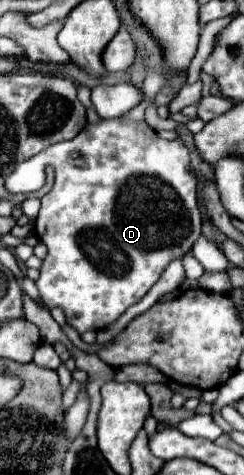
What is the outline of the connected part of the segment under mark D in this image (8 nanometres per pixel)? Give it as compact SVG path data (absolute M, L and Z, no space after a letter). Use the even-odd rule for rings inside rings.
M111 118L87 124L77 138L53 144L45 154L55 170L55 184L41 198L41 210L35 220L35 234L49 248L37 288L45 306L59 306L67 316L67 324L79 334L103 330L131 304L139 302L167 264L187 254L201 236L201 210L197 208L195 178L189 172L189 150L179 138L159 138L143 120Z

